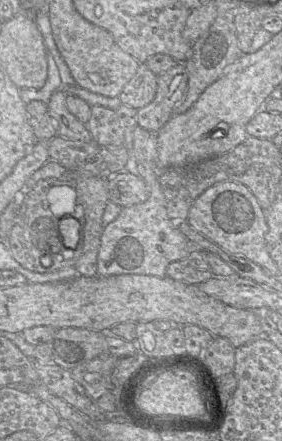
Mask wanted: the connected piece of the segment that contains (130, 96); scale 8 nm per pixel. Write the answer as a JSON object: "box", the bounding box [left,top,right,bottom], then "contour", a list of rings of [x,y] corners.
{"box":[119,63,157,109],"contour":[[[140,63],[131,80],[125,85],[119,99],[121,103],[140,109],[151,103],[157,91],[157,75],[146,63]]]}

